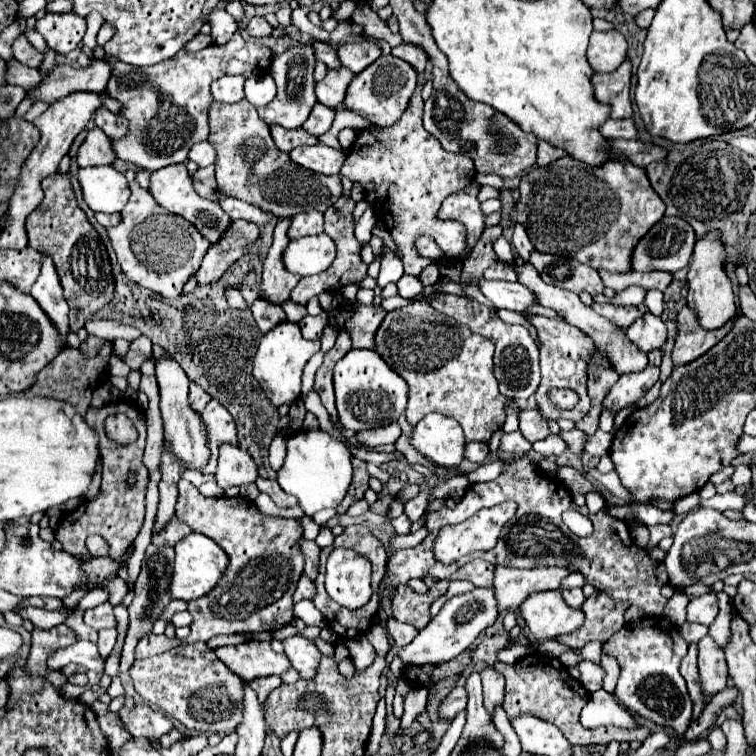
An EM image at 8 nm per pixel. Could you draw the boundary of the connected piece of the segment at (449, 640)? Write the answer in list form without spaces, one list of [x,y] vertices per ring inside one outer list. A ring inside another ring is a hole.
[[[475,587],[469,593],[451,597],[449,601],[443,603],[441,611],[431,619],[431,623],[419,631],[415,641],[407,645],[407,649],[397,649],[395,653],[401,655],[403,665],[423,665],[423,663],[445,663],[455,659],[459,653],[463,653],[477,637],[481,631],[491,627],[499,615],[497,601],[495,601],[495,591],[493,587]]]

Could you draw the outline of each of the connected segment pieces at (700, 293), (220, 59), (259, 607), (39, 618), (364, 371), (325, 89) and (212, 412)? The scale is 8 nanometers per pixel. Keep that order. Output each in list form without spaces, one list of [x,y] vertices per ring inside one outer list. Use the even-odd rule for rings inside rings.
[[[709,233],[695,243],[695,251],[689,263],[689,293],[687,293],[687,305],[697,313],[697,321],[703,329],[713,331],[721,329],[727,321],[731,321],[737,315],[735,307],[735,295],[729,277],[723,271],[725,251],[719,241],[719,233]]]
[[[235,33],[225,45],[209,45],[203,51],[189,53],[181,49],[175,57],[161,61],[151,67],[133,67],[115,57],[107,57],[111,69],[111,81],[107,93],[111,99],[121,103],[117,115],[127,117],[131,125],[131,137],[123,141],[111,141],[115,155],[139,169],[157,171],[161,167],[187,161],[189,149],[205,141],[209,135],[209,107],[213,103],[211,83],[223,75],[245,75],[251,77],[261,63],[261,75],[271,65],[273,51],[267,45],[243,39]],[[183,111],[183,113],[179,113]]]
[[[181,479],[179,501],[175,515],[183,519],[193,531],[207,535],[229,557],[227,573],[211,589],[211,593],[189,601],[189,613],[193,617],[191,633],[187,639],[168,638],[163,635],[143,637],[135,649],[135,659],[153,657],[179,645],[209,641],[215,635],[233,633],[259,633],[277,631],[293,619],[293,593],[303,573],[303,555],[299,553],[299,537],[303,527],[295,519],[279,519],[263,515],[253,501],[243,497],[219,497],[209,499],[199,493],[189,481]]]
[[[27,607],[19,615],[23,619],[29,619],[39,629],[51,629],[55,625],[61,625],[67,619],[69,613],[71,611],[65,611],[65,609],[61,609],[61,611],[43,611],[43,609],[37,609],[37,607]]]
[[[351,349],[339,359],[333,371],[333,385],[339,419],[345,429],[363,431],[389,425],[397,421],[407,405],[407,383],[371,349]]]
[[[347,67],[329,69],[327,75],[315,83],[317,101],[331,109],[337,109],[345,99],[345,91],[347,91],[351,79],[353,79],[353,73]]]
[[[211,401],[203,409],[201,419],[203,419],[203,425],[207,429],[207,447],[211,449],[211,457],[209,457],[207,465],[201,469],[201,473],[215,473],[219,445],[221,443],[237,445],[237,429],[235,429],[235,423],[231,421],[229,411],[223,405],[219,405],[217,401]]]

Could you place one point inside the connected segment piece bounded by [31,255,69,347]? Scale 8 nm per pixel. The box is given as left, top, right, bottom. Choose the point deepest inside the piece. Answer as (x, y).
(47, 292)

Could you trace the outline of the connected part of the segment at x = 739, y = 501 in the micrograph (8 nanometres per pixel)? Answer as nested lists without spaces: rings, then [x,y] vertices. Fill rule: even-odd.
[[[735,492],[725,494],[716,494],[710,499],[701,499],[700,506],[718,510],[718,505],[723,505],[723,509],[733,509],[735,511],[743,511],[745,507],[745,499],[741,495],[735,495]]]

